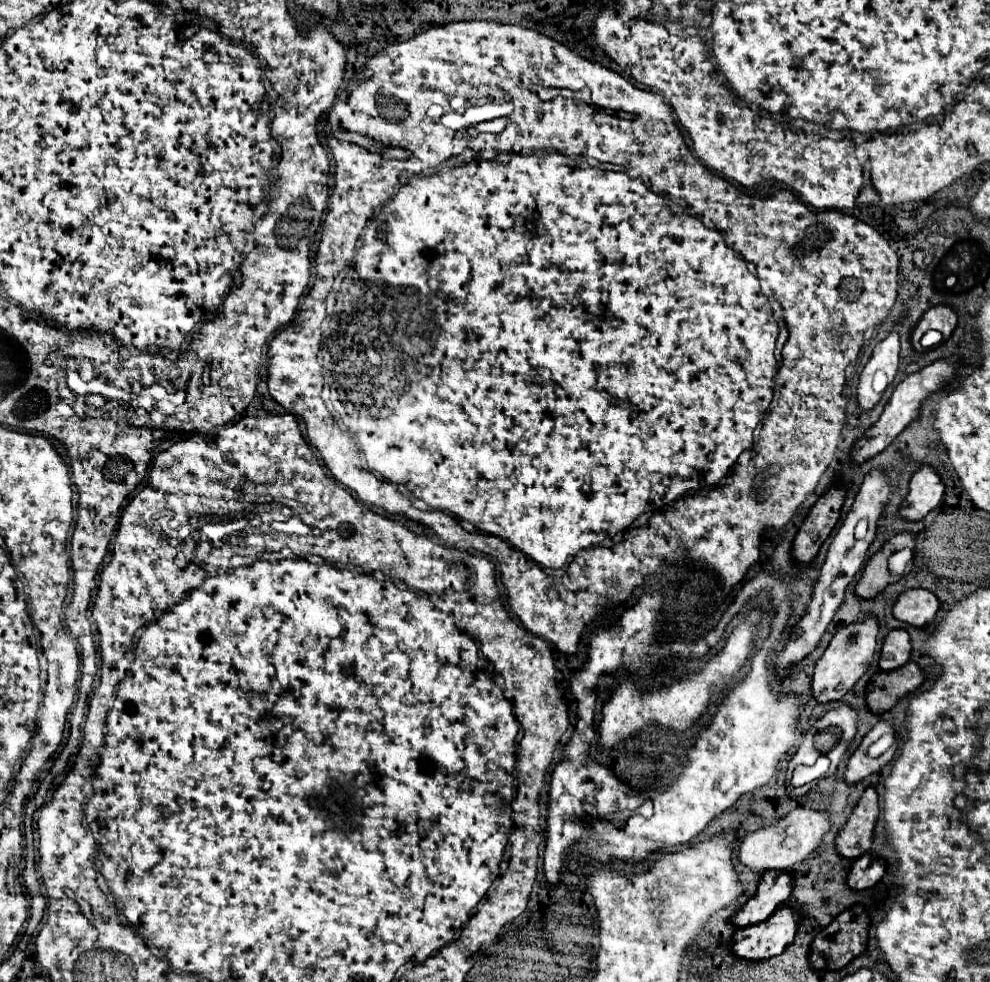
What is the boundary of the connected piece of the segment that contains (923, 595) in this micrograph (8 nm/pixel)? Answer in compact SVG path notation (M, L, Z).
M910 589L902 593L894 605L894 617L914 627L926 627L936 619L940 599L928 589Z

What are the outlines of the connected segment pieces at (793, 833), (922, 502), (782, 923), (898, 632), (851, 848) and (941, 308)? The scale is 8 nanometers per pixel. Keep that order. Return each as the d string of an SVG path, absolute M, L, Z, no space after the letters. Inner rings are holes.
M798 807L778 823L748 833L742 839L738 859L754 871L768 871L768 869L782 871L796 863L802 863L812 851L816 851L816 847L820 847L822 843L822 835L826 835L828 829L830 829L830 815L826 811L812 811L806 807Z
M926 463L920 465L910 479L910 493L900 507L902 517L910 521L924 519L930 509L940 505L944 491L946 491L946 485L942 477L930 465Z
M780 905L766 921L742 927L734 933L732 953L748 961L760 961L780 955L796 937L796 911Z
M894 629L888 633L888 637L884 639L882 645L882 653L880 653L880 669L882 671L892 671L902 667L904 663L908 663L912 653L912 643L910 643L910 635L906 629Z
M870 785L862 799L858 801L856 809L852 811L848 823L836 837L836 849L842 857L856 859L864 855L872 847L872 837L874 837L874 827L880 815L880 805L878 805L878 793Z
M942 303L942 305L936 305L936 307L928 309L924 313L924 317L920 319L920 323L916 325L916 329L912 331L914 349L918 349L918 341L922 339L922 335L928 329L936 329L936 331L940 331L944 335L944 339L948 339L956 325L958 325L958 315L956 315L956 311L952 311L952 307Z

